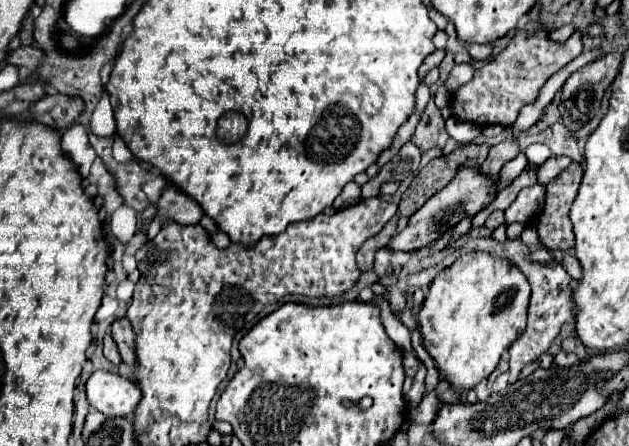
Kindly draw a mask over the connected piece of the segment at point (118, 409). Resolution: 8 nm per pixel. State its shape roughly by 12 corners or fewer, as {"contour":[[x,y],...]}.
{"contour":[[94,371],[88,403],[106,417],[132,415],[138,385],[118,373]]}

